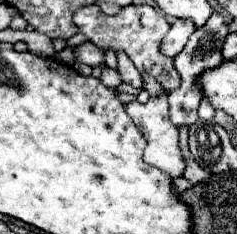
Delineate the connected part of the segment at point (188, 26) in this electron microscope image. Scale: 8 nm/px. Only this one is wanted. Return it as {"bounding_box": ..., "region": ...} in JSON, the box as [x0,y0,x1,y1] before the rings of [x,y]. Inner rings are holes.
{"bounding_box":[162,20,196,56],"region":[[[176,20],[174,24],[172,24],[172,28],[170,28],[170,32],[164,36],[164,40],[162,40],[162,52],[166,54],[166,56],[174,56],[174,54],[178,54],[184,46],[186,46],[186,42],[188,42],[188,38],[190,38],[190,34],[196,30],[196,26],[194,26],[194,22],[192,20]]]}

